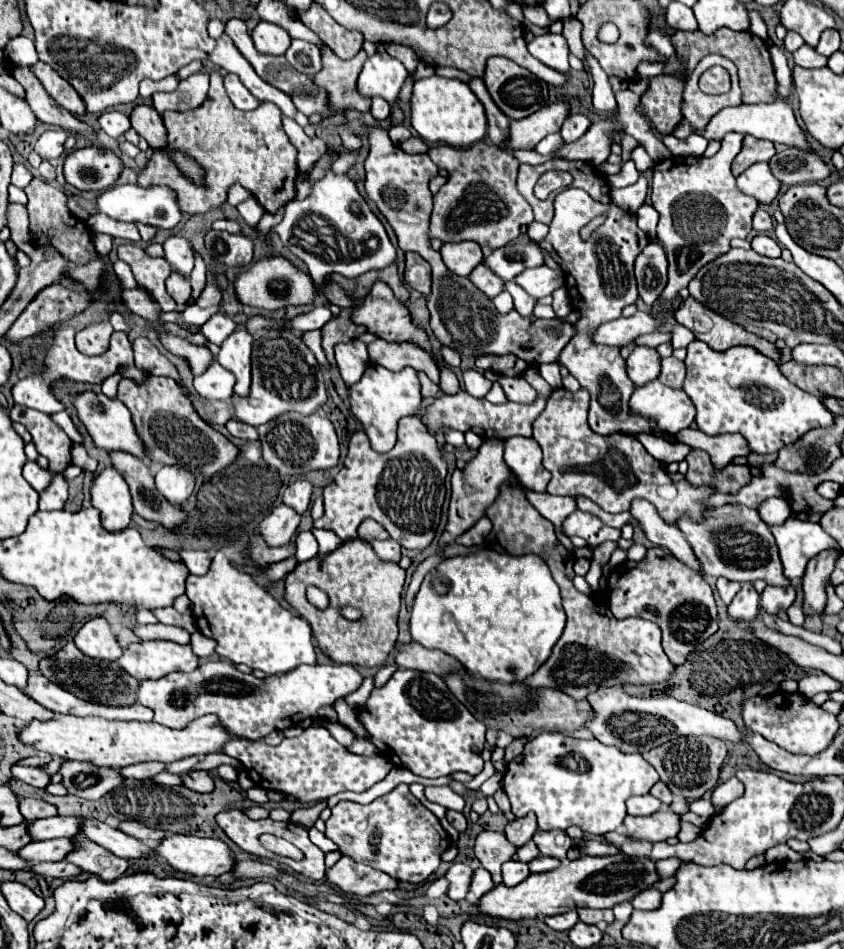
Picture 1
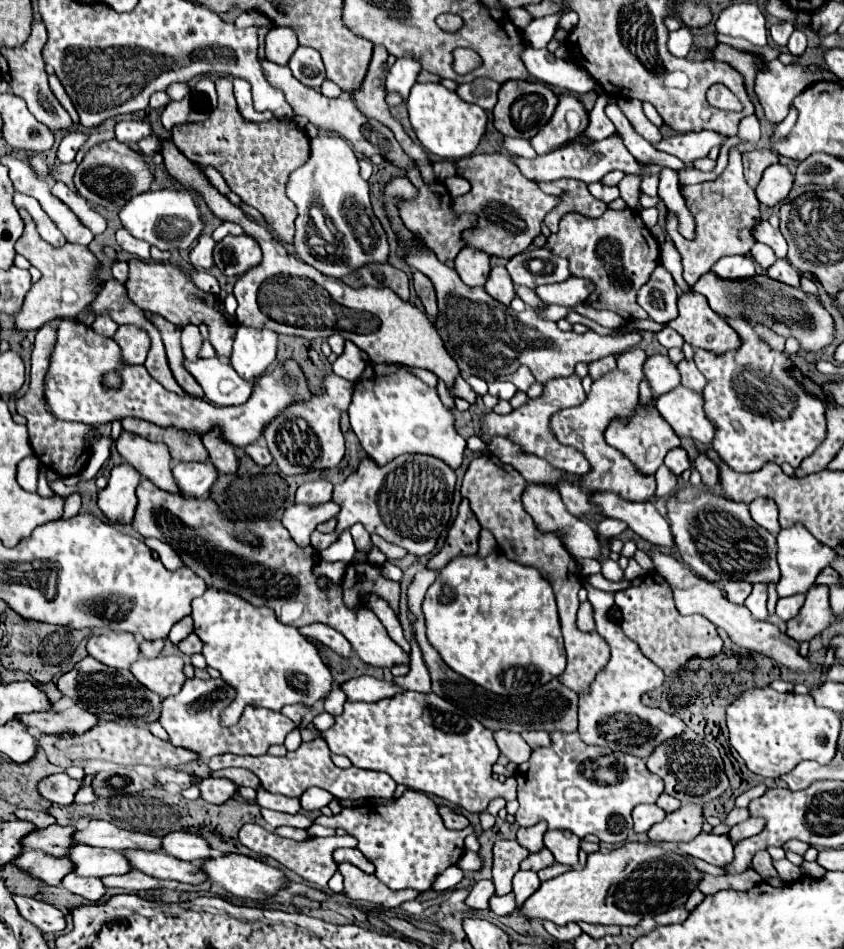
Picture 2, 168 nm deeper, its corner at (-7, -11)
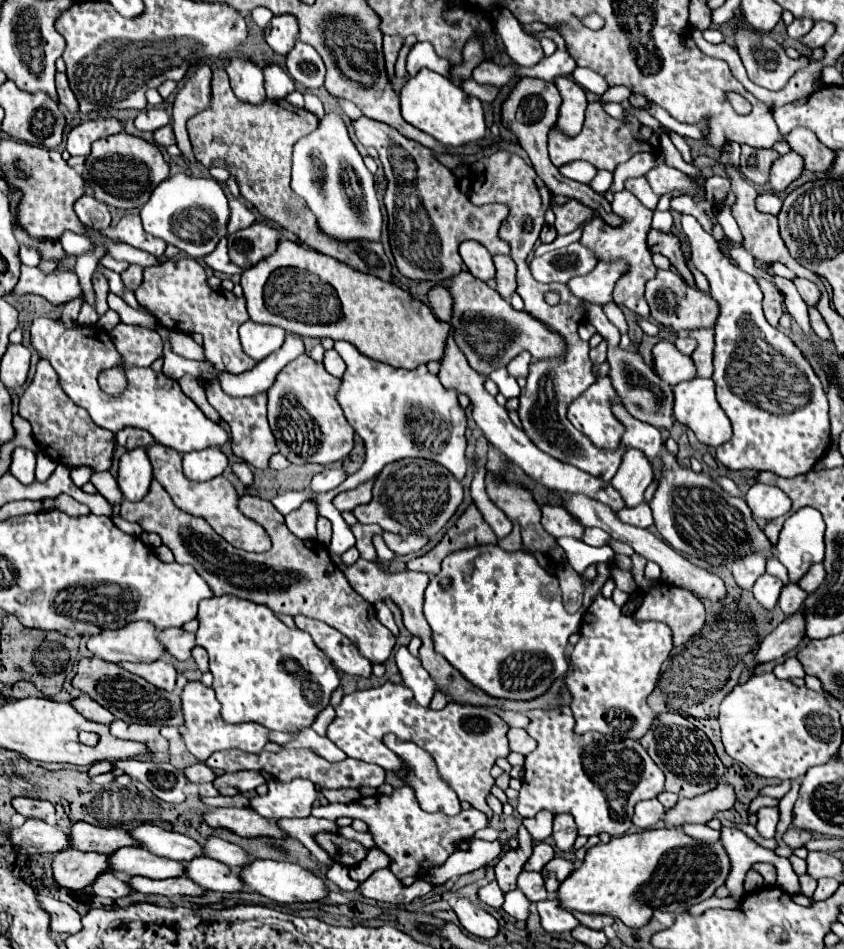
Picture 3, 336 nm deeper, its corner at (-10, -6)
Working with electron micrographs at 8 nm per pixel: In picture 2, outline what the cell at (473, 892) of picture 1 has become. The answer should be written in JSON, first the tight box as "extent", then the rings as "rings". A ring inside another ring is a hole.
{"extent":[489,894,517,916],"rings":[[[505,894],[505,896],[493,896],[491,898],[491,906],[489,906],[497,916],[507,916],[511,914],[515,908],[517,908],[517,902],[515,902],[515,894]]]}

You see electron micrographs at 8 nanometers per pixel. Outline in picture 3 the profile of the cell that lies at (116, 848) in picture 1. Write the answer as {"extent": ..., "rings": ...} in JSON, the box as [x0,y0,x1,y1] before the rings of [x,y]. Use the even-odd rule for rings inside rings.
{"extent":[184,857,242,891],"rings":[[[196,857],[184,863],[184,875],[190,877],[196,885],[212,891],[242,891],[242,881],[238,877],[238,869],[228,867],[210,857]]]}

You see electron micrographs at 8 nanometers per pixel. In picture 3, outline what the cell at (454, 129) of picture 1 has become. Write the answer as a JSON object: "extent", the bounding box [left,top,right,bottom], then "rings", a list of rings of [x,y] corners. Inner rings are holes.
{"extent":[400,69,486,147],"rings":[[[420,69],[416,77],[410,77],[400,93],[402,117],[432,135],[438,143],[446,147],[464,147],[468,143],[476,143],[486,135],[486,121],[482,111],[482,101],[466,95],[460,85],[450,81],[448,77],[434,73],[430,69]]]}

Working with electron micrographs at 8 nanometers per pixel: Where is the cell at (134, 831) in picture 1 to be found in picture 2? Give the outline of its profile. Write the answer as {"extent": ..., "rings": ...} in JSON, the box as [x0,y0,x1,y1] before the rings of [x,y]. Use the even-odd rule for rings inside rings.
{"extent":[163,832,211,860],"rings":[[[171,832],[163,836],[163,844],[165,844],[163,850],[179,860],[209,860],[211,858],[209,842],[197,834]]]}

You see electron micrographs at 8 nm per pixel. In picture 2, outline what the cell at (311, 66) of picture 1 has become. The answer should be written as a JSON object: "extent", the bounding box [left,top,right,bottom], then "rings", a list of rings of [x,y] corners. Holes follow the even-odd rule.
{"extent":[287,46,325,90],"rings":[[[299,46],[293,52],[287,66],[291,68],[293,76],[307,88],[313,88],[313,90],[321,88],[321,84],[325,80],[325,68],[323,68],[323,62],[321,62],[321,56],[317,50]]]}

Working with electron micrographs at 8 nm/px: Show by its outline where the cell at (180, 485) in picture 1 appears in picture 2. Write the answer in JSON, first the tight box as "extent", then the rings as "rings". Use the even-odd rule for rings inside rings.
{"extent":[173,462,217,498],"rings":[[[179,462],[173,466],[173,476],[185,498],[203,498],[217,480],[217,468],[211,462]]]}

